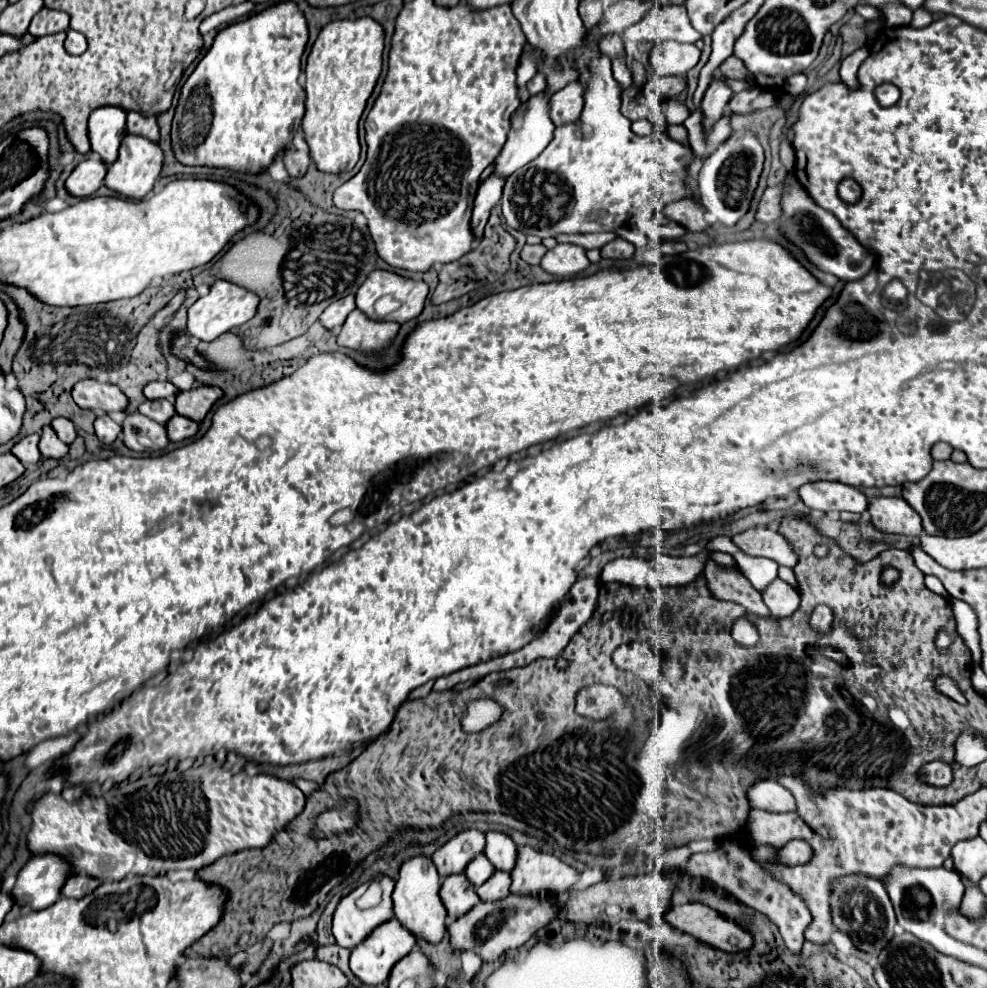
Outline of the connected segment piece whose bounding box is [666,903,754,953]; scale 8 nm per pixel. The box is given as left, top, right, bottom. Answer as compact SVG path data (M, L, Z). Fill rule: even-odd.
M704 903L676 905L666 913L666 921L674 929L728 953L746 951L754 945L752 933L740 929L740 925L728 921L728 917L720 917L720 913Z

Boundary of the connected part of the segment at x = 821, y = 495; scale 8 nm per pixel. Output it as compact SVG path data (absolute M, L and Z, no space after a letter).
M816 481L804 485L800 489L800 497L806 507L822 513L830 511L852 511L864 513L868 509L868 499L856 487L844 483L830 483L830 481Z

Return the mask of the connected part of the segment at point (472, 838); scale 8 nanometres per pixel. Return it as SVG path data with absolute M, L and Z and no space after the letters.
M466 829L438 847L432 855L432 861L440 873L440 877L452 873L464 873L464 867L476 853L484 851L484 833L478 829Z

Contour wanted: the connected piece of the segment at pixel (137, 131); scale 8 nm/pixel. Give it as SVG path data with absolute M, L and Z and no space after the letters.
M130 111L126 121L128 121L128 135L140 135L140 137L148 137L150 141L158 141L160 131L156 125L156 117L144 117L136 111Z

